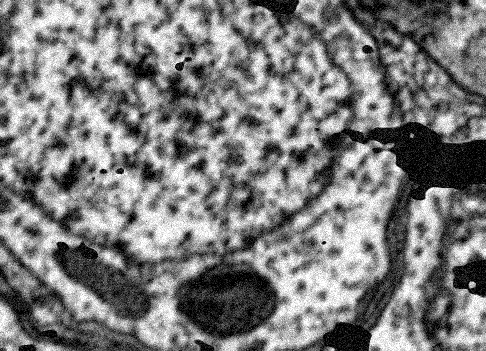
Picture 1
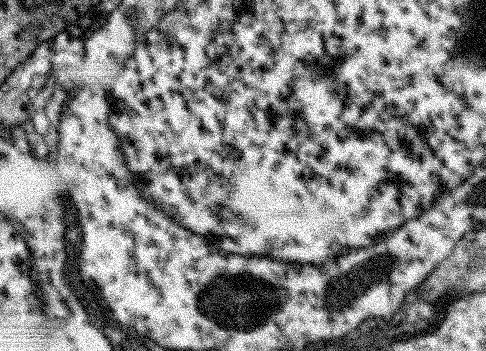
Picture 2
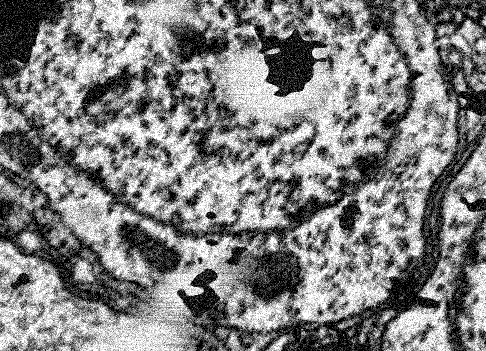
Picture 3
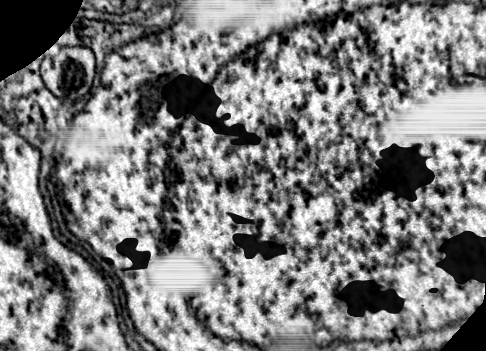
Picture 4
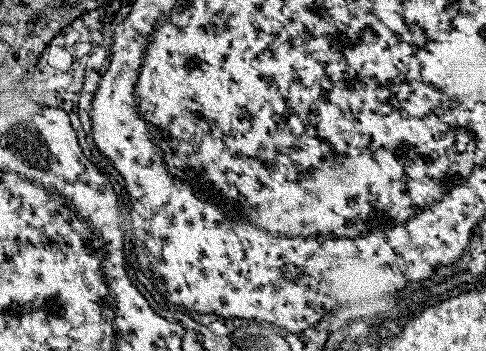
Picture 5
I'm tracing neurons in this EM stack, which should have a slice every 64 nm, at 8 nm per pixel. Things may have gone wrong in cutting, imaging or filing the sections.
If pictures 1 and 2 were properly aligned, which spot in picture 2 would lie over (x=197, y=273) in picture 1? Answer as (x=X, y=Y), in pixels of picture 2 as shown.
(x=266, y=274)

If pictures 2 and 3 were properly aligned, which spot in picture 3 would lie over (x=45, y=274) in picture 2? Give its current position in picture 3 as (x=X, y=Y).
(x=462, y=262)

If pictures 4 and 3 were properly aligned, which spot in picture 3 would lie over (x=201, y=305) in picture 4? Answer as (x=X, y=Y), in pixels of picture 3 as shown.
(x=398, y=103)

